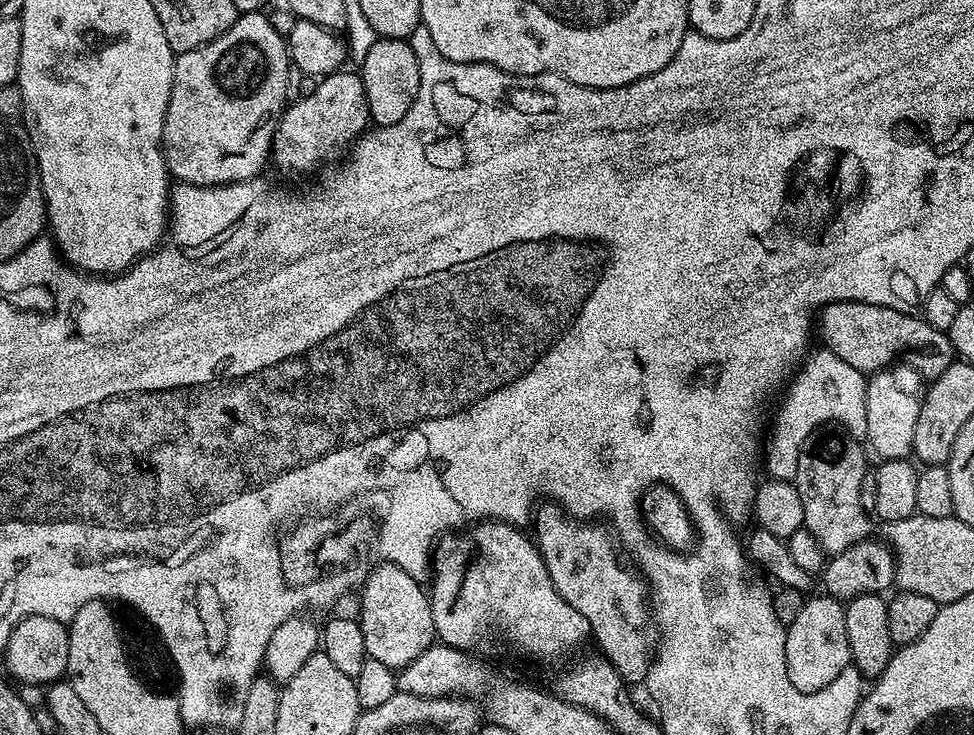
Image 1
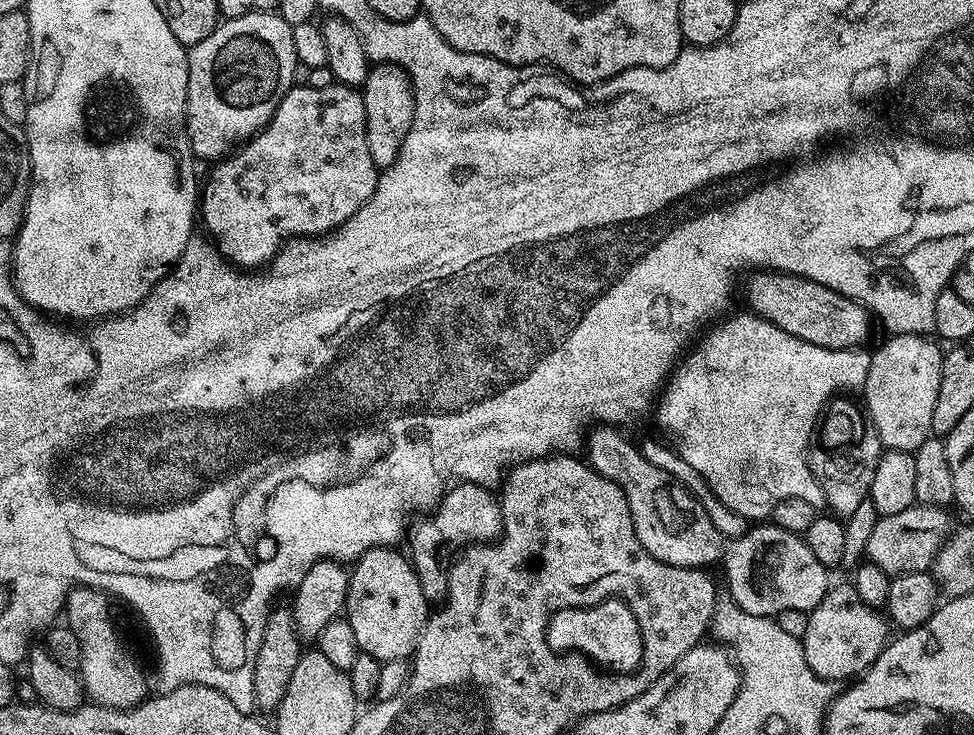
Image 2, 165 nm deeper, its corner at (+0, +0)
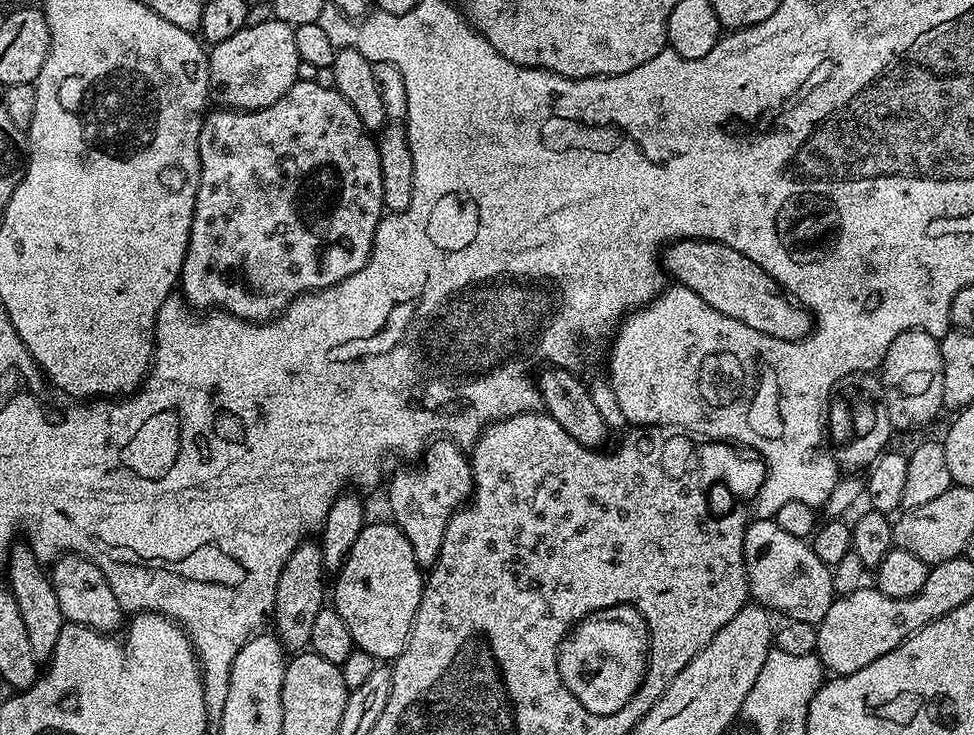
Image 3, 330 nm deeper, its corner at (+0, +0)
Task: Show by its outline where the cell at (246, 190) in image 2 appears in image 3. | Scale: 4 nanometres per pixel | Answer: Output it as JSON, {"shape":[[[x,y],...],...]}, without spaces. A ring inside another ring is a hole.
{"shape":[[[297,79],[290,90],[278,102],[257,112],[241,112],[239,110],[209,111],[204,117],[204,125],[198,138],[200,151],[200,185],[192,211],[192,225],[188,249],[182,262],[182,270],[178,281],[182,299],[192,310],[219,310],[228,312],[243,320],[267,322],[280,315],[293,299],[305,292],[319,292],[321,288],[329,288],[342,278],[362,270],[372,256],[372,243],[376,227],[385,215],[384,199],[382,198],[382,166],[378,162],[376,140],[367,128],[362,126],[358,114],[354,114],[354,106],[342,98],[335,88],[318,86],[315,79]]]}

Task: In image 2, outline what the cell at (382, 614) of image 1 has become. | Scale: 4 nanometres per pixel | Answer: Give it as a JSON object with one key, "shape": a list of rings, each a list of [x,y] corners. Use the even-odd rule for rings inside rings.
{"shape":[[[395,547],[372,548],[360,555],[360,559],[351,565],[348,577],[348,597],[344,603],[346,618],[354,629],[354,638],[358,638],[361,652],[370,654],[375,660],[408,660],[416,651],[416,644],[424,632],[430,615],[430,602],[422,594],[422,586],[416,577],[412,561]]]}

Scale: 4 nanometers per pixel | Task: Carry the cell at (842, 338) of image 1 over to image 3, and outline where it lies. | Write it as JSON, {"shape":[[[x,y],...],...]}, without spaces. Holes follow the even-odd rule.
{"shape":[[[678,240],[662,252],[662,264],[681,288],[689,288],[714,310],[734,318],[750,330],[770,334],[770,338],[804,340],[812,333],[814,317],[803,303],[796,304],[782,287],[781,281],[768,273],[764,264],[754,262],[746,254],[717,240]]]}

